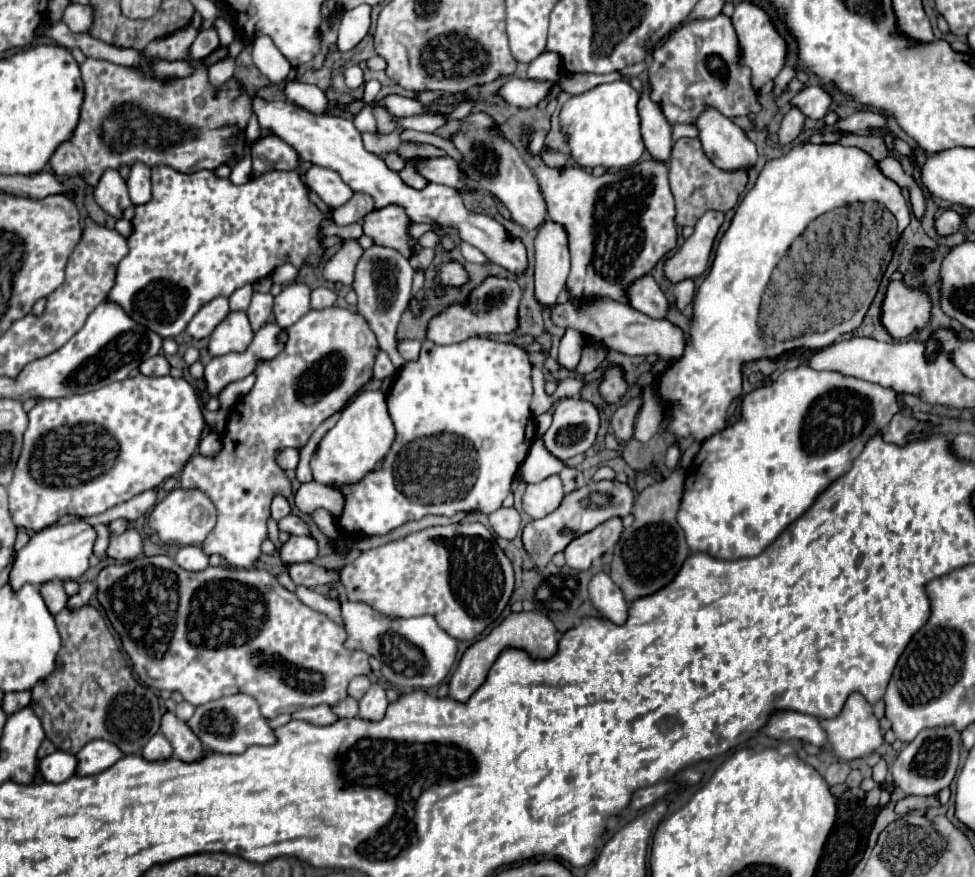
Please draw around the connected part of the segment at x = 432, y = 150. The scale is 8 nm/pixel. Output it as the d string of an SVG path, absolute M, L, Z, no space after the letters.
M403 142L398 148L398 154L402 158L413 157L445 157L446 152L428 144L414 144Z

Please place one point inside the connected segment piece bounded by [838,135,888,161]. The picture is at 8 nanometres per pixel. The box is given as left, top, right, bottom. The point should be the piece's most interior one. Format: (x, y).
(872, 144)

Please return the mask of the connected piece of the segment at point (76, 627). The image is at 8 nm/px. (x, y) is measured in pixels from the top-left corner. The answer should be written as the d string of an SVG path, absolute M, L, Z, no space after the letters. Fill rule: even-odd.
M86 605L76 611L68 611L68 609L60 611L56 615L56 627L62 637L62 649L56 659L56 671L46 681L38 683L32 689L32 703L30 703L32 711L42 721L46 737L60 751L72 755L76 755L86 743L94 739L116 743L116 747L120 747L120 751L124 751L126 755L132 753L140 755L144 743L148 743L148 739L160 731L162 705L158 701L158 695L154 693L154 689L144 687L134 679L128 661L120 653L110 629L106 627L106 621L94 607Z

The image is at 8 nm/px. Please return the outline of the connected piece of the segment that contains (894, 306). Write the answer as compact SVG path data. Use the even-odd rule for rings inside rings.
M896 271L890 277L882 309L880 323L892 339L902 341L914 333L922 333L932 321L932 299L922 287L912 287L904 281L904 275Z

